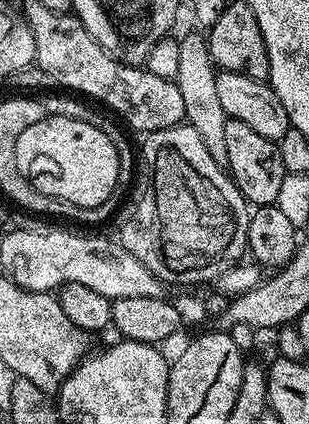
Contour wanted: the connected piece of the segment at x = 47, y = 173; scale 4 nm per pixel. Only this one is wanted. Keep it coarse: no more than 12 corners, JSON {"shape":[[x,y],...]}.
{"shape":[[47,115],[16,139],[37,191],[94,209],[119,188],[114,138]]}

